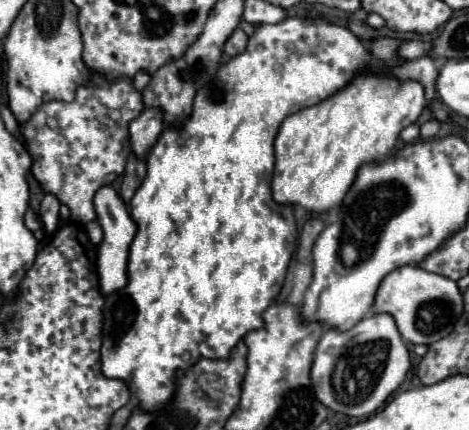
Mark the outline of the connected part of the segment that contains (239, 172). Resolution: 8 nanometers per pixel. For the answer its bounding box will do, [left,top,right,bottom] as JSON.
[101,18,379,412]

